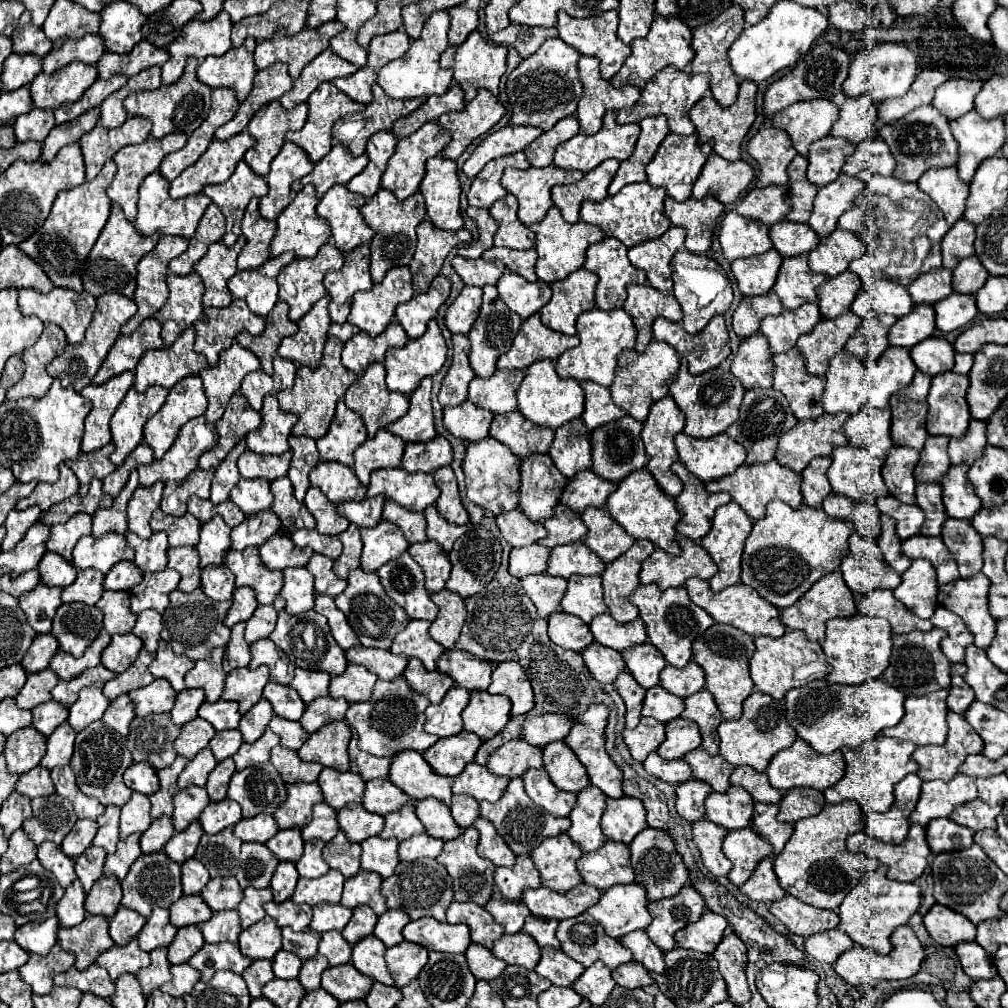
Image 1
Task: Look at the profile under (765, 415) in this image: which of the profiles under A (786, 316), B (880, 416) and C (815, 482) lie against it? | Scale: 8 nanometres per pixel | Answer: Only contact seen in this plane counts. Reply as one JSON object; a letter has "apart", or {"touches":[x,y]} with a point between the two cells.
{"A":"apart","B":"apart","C":"apart"}

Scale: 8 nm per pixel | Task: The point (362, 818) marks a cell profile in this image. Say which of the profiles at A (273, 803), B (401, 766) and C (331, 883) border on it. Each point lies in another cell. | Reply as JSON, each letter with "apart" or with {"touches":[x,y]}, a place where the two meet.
{"A":"apart","B":"apart","C":"apart"}

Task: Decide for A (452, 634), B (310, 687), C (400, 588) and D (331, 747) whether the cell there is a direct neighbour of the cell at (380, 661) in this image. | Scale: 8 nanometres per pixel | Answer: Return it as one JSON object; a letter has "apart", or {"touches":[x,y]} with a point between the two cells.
{"A":"apart","B":"apart","C":"apart","D":"apart"}

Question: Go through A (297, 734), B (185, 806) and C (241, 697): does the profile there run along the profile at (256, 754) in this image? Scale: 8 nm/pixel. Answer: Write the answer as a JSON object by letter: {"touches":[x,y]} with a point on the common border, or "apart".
{"A":{"touches":[275,734]},"B":"apart","C":"apart"}

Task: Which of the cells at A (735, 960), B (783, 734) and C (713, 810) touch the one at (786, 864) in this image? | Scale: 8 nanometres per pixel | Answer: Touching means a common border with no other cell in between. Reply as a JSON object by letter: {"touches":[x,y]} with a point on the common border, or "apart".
{"A":"apart","B":"apart","C":"apart"}

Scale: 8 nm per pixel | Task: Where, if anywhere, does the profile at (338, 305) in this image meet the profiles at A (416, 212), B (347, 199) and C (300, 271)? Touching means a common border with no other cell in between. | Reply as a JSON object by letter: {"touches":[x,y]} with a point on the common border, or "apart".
{"A":{"touches":[369,264]},"B":{"touches":[356,246]},"C":{"touches":[332,269]}}

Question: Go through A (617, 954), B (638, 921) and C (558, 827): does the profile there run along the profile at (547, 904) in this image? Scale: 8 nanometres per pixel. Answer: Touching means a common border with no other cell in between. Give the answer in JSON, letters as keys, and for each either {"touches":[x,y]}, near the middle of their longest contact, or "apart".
{"A":{"touches":[573,916]},"B":{"touches":[595,903]},"C":"apart"}

